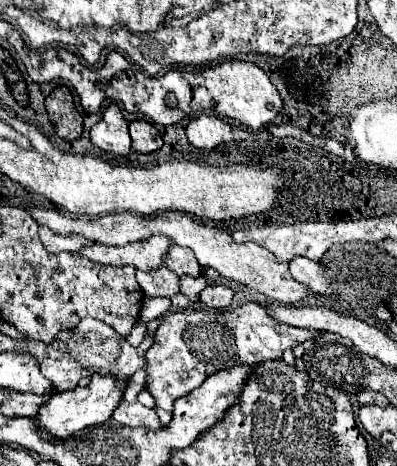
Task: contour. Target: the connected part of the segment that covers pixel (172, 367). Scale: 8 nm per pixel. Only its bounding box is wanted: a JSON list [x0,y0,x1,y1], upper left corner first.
[147,303,321,411]

